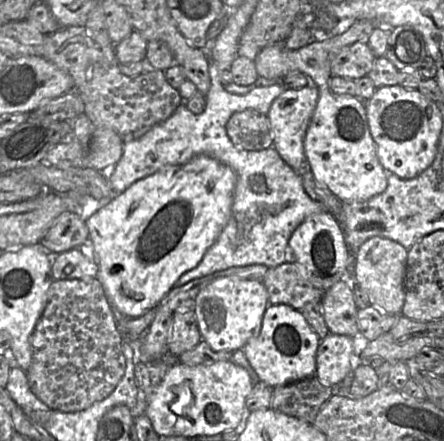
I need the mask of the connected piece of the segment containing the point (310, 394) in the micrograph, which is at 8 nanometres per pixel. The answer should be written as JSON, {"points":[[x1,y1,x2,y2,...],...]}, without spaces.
{"points":[[309,377,273,388,270,409,313,424,333,392,333,388,323,386,316,377]]}

